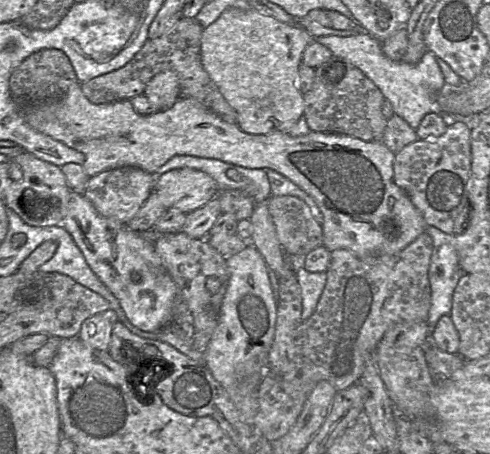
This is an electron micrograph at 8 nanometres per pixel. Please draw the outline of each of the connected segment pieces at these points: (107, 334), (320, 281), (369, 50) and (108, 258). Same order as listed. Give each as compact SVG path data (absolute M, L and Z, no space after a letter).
M108 309L87 318L81 325L78 338L92 348L108 350L113 325L118 320L114 310Z
M302 265L295 268L296 277L301 290L301 319L307 320L314 313L319 298L326 284L326 272L309 272Z
M365 31L349 37L324 36L314 38L340 57L360 69L392 104L394 114L403 118L413 129L417 129L424 116L436 110L440 92L446 87L463 85L464 81L441 58L427 51L416 64L393 61L385 56L382 43Z
M72 190L61 226L72 236L92 271L117 298L121 309L133 326L145 332L156 332L169 323L178 296L178 287L156 253L154 243L142 237L141 232L128 228L126 223L100 215L84 194Z

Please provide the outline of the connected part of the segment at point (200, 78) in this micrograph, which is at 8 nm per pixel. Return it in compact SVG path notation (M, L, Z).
M182 17L168 32L156 39L147 39L144 46L125 66L115 71L97 76L81 84L87 99L94 104L105 104L120 100L130 100L144 93L148 82L158 73L172 70L178 74L181 97L195 98L206 108L228 123L237 124L237 113L226 101L217 85L206 72L201 61L201 37L204 28L193 18Z

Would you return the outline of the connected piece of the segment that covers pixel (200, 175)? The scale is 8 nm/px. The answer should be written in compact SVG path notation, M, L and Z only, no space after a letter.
M179 168L157 176L153 191L158 194L166 209L175 208L188 214L216 197L219 189L207 173Z

